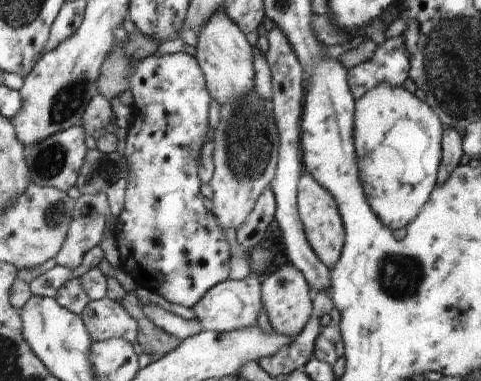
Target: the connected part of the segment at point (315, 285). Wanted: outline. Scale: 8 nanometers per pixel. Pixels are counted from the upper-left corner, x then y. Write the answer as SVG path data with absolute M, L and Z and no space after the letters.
M275 25L267 34L269 49L267 49L264 57L267 59L269 69L271 70L273 84L273 99L271 99L271 102L274 106L276 129L279 131L280 137L280 146L277 151L279 161L276 166L276 176L270 185L276 200L274 219L277 221L278 229L281 231L283 244L285 245L285 254L293 266L297 270L300 270L301 274L309 281L310 289L313 290L313 293L319 291L329 292L330 269L311 250L298 213L297 193L303 166L300 149L299 120L302 117L304 72L298 63L293 47L291 47L289 41L285 38L282 30L279 30Z

